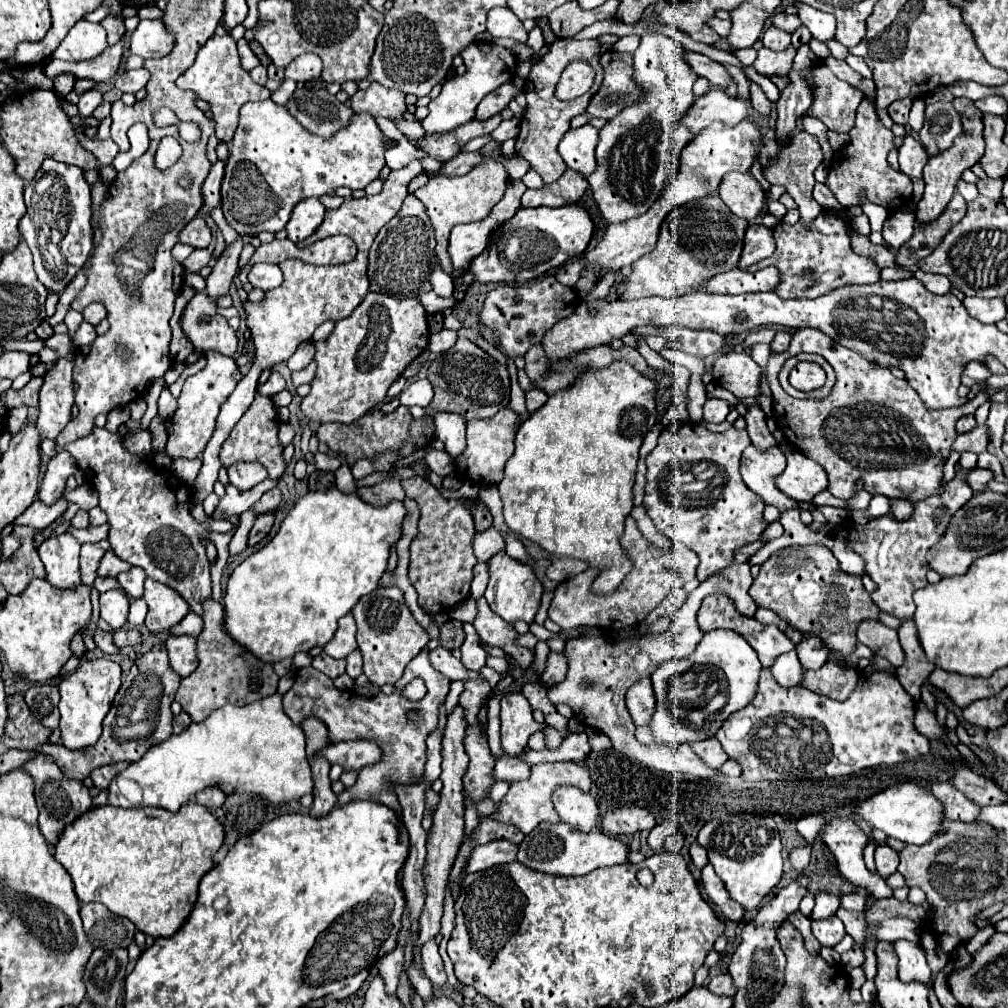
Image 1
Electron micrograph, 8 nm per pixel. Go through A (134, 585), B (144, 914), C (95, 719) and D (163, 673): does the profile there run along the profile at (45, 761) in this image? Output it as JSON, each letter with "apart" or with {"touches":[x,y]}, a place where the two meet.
{"A":"apart","B":{"touches":[70,824]},"C":"apart","D":{"touches":[58,766]}}

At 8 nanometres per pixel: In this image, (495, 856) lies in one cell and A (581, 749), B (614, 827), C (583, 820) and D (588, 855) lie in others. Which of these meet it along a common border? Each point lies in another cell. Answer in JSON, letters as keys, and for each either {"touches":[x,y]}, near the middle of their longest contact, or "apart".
{"A":"apart","B":"apart","C":"apart","D":{"touches":[517,852]}}

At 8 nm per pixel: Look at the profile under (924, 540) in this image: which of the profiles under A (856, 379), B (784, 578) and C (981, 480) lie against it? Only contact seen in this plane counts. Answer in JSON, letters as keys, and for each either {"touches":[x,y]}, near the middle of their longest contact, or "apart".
{"A":{"touches":[931,495]},"B":{"touches":[874,602]},"C":{"touches":[967,482]}}

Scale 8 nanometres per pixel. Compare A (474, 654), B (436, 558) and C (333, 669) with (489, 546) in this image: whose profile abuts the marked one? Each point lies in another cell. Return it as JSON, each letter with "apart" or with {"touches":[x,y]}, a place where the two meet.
{"A":"apart","B":{"touches":[473,549]},"C":"apart"}

